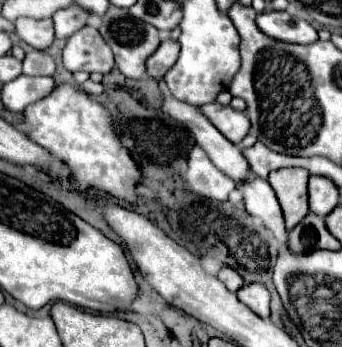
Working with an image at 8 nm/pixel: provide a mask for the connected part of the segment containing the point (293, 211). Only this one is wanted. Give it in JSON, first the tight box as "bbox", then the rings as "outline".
{"bbox":[268,168,310,230],"outline":[[[280,168],[270,172],[268,182],[278,196],[288,230],[292,230],[310,212],[308,178],[310,172],[306,168]]]}

